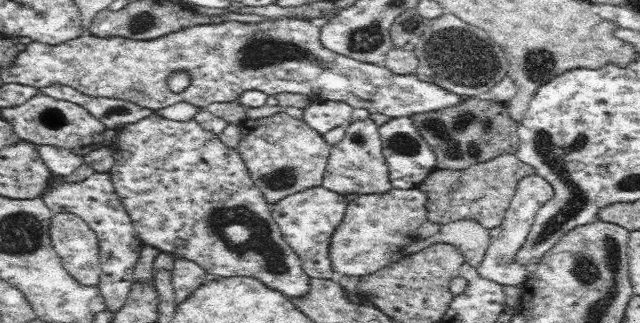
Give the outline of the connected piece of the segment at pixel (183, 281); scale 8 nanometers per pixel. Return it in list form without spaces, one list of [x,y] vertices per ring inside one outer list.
[[[174,260],[172,286],[174,289],[174,305],[181,305],[185,299],[201,285],[209,281],[208,273],[196,263],[187,260]]]

